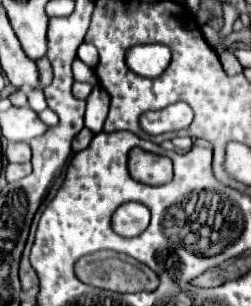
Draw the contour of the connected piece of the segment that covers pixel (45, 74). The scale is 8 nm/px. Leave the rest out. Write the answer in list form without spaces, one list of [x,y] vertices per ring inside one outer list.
[[[42,58],[36,64],[38,64],[38,70],[40,70],[40,84],[48,86],[52,82],[52,66],[50,66],[50,62],[46,58]]]

